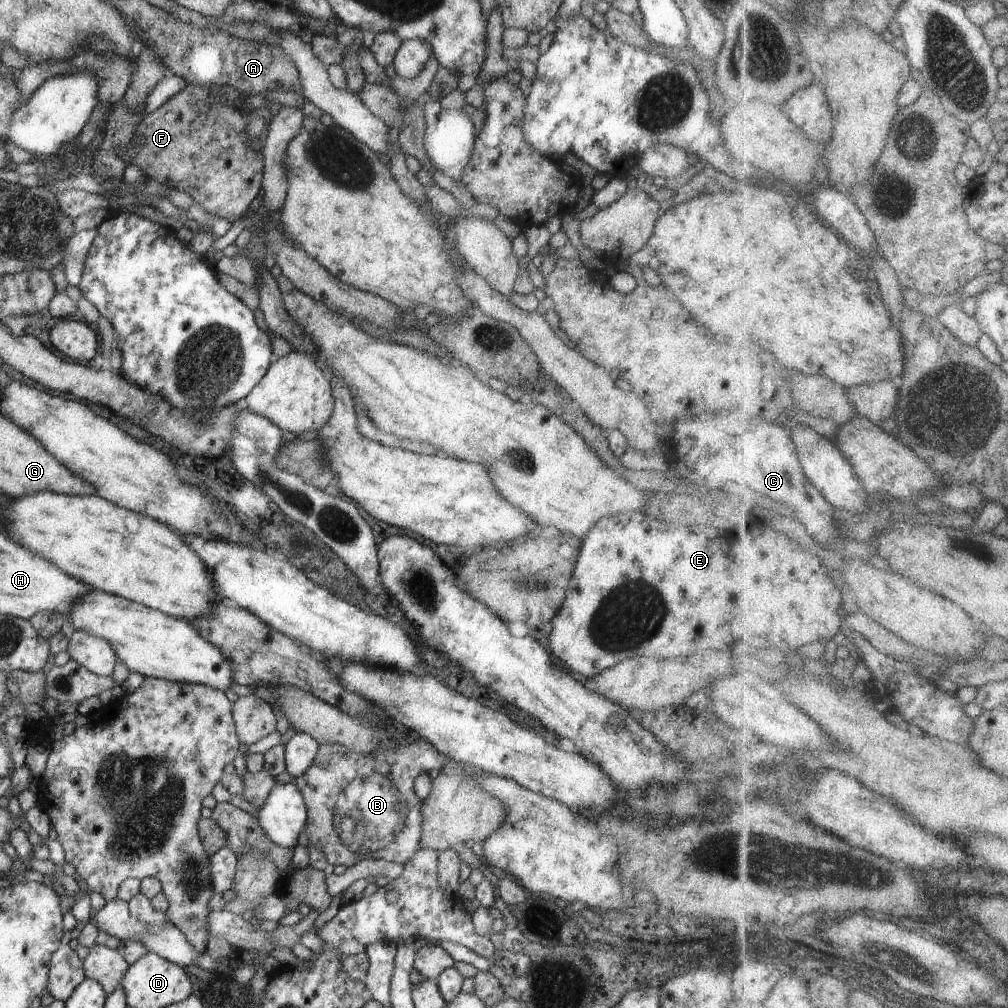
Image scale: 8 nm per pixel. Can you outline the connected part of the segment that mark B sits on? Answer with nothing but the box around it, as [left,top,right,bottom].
[294,740,448,866]

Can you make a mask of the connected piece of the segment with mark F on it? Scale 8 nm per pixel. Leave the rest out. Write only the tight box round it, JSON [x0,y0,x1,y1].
[118,82,264,222]

